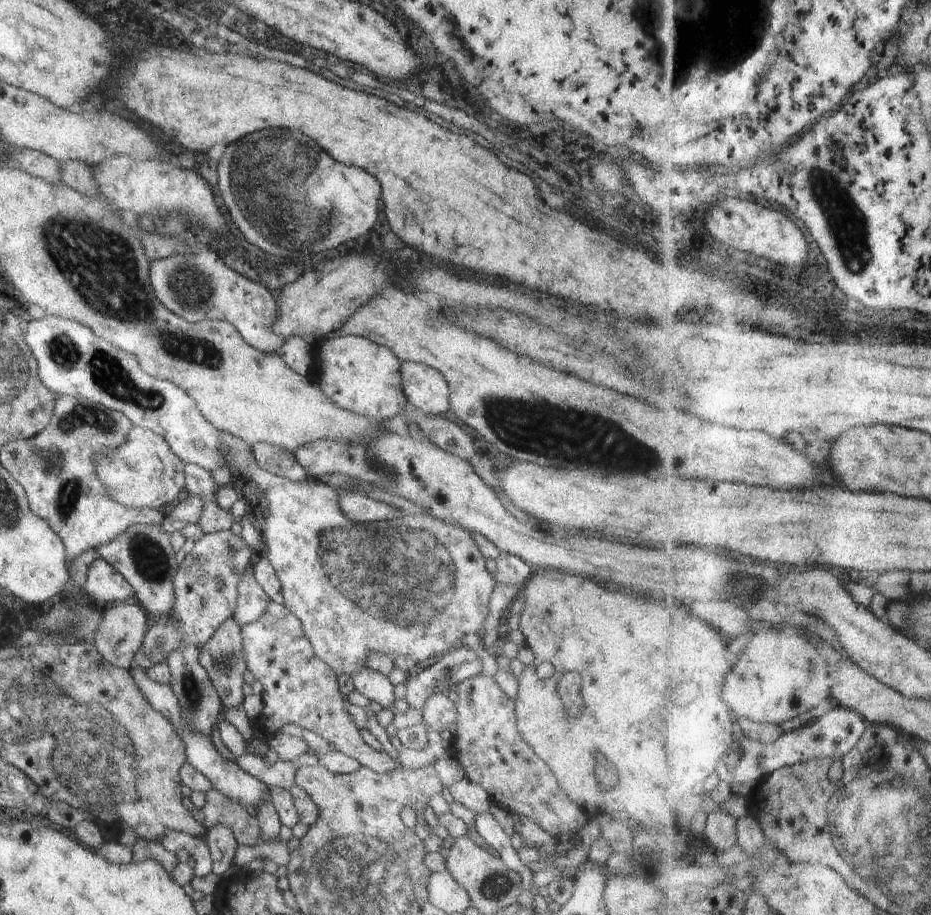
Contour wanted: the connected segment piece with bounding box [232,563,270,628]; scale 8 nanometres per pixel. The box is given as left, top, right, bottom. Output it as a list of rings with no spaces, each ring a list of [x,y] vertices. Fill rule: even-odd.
[[[254,563],[246,566],[246,570],[240,576],[240,582],[236,586],[236,592],[237,606],[232,614],[232,620],[240,628],[262,620],[262,616],[268,610],[270,598],[256,581]]]

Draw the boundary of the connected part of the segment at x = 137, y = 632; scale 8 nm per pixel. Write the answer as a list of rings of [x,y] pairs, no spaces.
[[[135,600],[114,603],[105,607],[102,611],[102,622],[100,622],[98,632],[96,632],[96,637],[94,638],[94,644],[98,653],[108,663],[112,663],[113,666],[131,671],[131,667],[134,665],[134,654],[136,654],[140,646],[142,646],[150,623],[151,618]]]

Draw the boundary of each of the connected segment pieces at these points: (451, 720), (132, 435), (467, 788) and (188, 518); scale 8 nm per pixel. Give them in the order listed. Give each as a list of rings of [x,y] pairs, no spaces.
[[[442,693],[432,694],[421,711],[423,723],[437,733],[442,733],[444,730],[452,731],[458,720],[455,703],[448,698],[448,695]]]
[[[133,423],[126,434],[126,442],[114,450],[94,454],[92,460],[94,472],[106,488],[106,494],[125,508],[158,509],[176,500],[185,488],[185,462],[172,452],[162,436]]]
[[[465,778],[452,784],[450,788],[445,790],[448,797],[462,806],[466,806],[468,810],[472,810],[477,816],[481,813],[489,813],[489,805],[492,803],[490,796],[486,794],[486,790]]]
[[[184,497],[168,516],[164,515],[163,521],[159,524],[160,530],[168,535],[181,532],[186,524],[196,522],[201,517],[203,504],[202,497]]]

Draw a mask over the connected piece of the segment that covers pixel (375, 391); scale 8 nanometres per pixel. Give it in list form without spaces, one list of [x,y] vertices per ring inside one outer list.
[[[358,335],[335,337],[313,346],[313,363],[308,378],[316,383],[332,404],[379,421],[394,418],[402,409],[409,409],[401,387],[401,364],[386,347]]]

